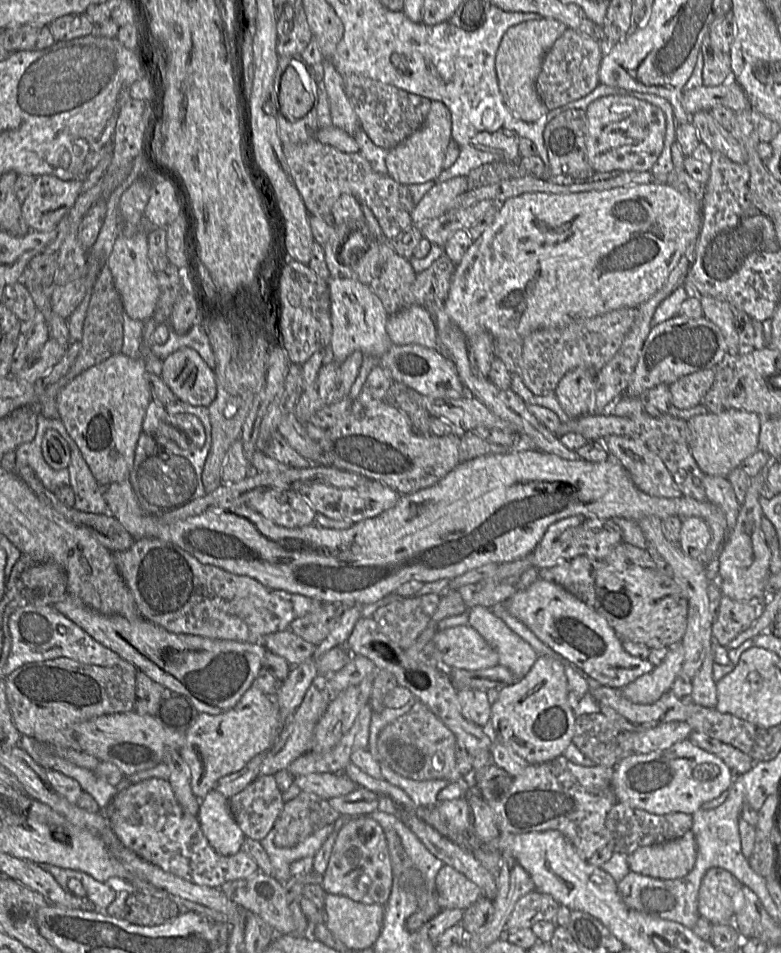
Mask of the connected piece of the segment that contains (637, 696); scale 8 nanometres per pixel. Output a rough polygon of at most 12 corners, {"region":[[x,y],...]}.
{"region":[[671,645],[660,666],[621,688],[637,704],[652,704],[671,690],[684,656]]}

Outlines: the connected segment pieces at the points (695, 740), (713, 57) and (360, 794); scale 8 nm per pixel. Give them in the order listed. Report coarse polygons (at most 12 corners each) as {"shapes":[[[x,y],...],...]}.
{"shapes":[[[692,731],[688,740],[716,755],[735,775],[754,766],[737,748]],[[702,44],[704,86],[719,86],[731,80],[728,53]],[[358,787],[328,799],[342,816],[354,818],[379,810],[379,796]]]}

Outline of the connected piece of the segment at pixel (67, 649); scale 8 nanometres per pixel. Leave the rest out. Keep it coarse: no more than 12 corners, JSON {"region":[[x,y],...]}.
{"region":[[53,605],[8,619],[3,674],[60,657],[111,667],[122,658]]}

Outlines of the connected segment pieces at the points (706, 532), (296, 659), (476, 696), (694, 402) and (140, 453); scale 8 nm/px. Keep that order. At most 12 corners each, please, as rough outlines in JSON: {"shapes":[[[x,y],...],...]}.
{"shapes":[[[683,519],[678,544],[703,559],[711,538],[704,519]],[[289,630],[257,644],[291,667],[312,658],[317,647]],[[458,690],[464,718],[487,728],[491,702],[486,691]],[[713,368],[668,386],[670,403],[690,409],[702,403],[715,379]],[[180,401],[204,427],[200,448],[141,432],[129,481],[140,506],[173,512],[207,495],[209,410]]]}

